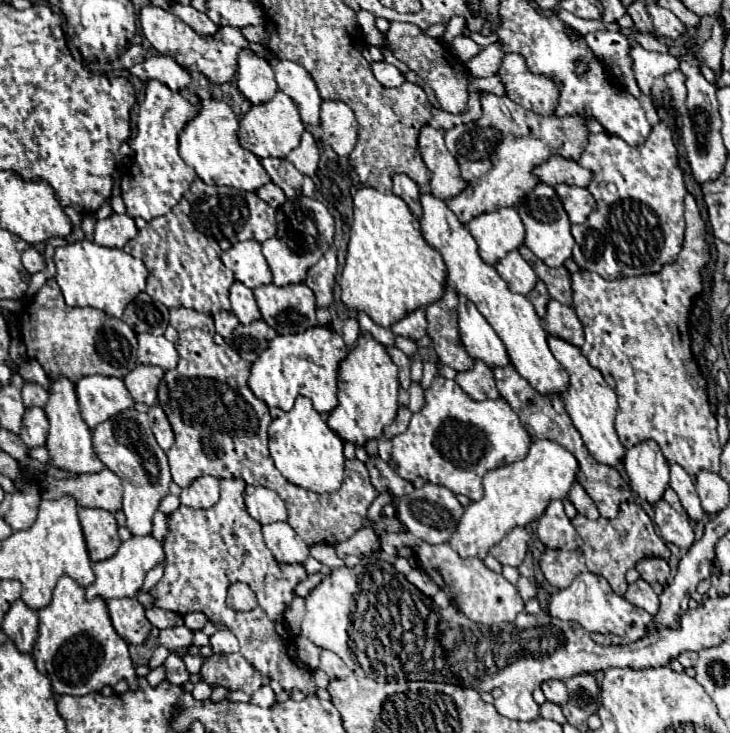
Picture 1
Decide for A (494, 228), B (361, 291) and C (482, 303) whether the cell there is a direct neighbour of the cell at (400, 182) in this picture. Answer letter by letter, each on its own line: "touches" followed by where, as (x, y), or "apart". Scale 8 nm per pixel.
A: apart
B: touches (406, 205)
C: touches (421, 205)

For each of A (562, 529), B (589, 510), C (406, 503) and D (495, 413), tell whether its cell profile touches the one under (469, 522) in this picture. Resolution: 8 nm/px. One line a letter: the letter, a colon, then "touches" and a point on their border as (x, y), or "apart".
A: touches (546, 508)
B: touches (570, 488)
C: touches (457, 525)
D: touches (499, 467)

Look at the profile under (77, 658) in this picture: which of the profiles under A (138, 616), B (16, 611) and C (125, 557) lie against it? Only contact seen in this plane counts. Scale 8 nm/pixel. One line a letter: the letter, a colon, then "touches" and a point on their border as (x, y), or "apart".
A: touches (112, 624)
B: touches (38, 631)
C: touches (94, 596)

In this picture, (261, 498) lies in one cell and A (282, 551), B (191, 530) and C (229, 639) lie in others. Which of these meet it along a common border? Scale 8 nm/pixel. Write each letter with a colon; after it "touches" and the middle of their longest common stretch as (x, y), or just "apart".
A: touches (274, 521)
B: touches (246, 509)
C: apart

